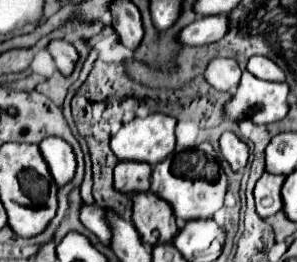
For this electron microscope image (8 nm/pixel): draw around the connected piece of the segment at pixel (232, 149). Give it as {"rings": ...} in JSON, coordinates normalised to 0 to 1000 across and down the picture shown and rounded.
{"rings":[[[771,500],[744,515],[737,546],[744,546],[744,584],[771,615],[778,645],[811,653],[832,630],[832,607],[838,607],[832,553],[791,508],[771,508]]]}

